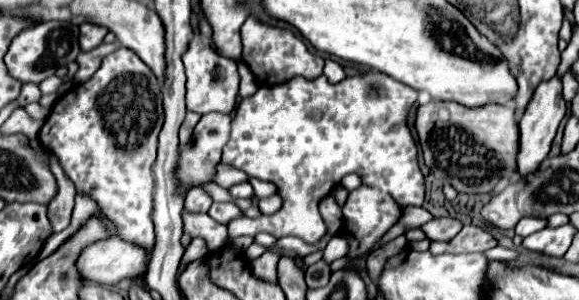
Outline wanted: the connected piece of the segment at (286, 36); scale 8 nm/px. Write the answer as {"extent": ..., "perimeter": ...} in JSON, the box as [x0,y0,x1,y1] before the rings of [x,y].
{"extent":[241,17,323,87],"perimeter":[[[249,17],[243,23],[241,41],[243,41],[243,61],[249,65],[259,85],[267,85],[267,87],[279,85],[295,75],[315,79],[317,75],[323,73],[323,57],[309,53],[307,45],[299,37],[295,37],[291,31],[265,25],[257,17]]]}

